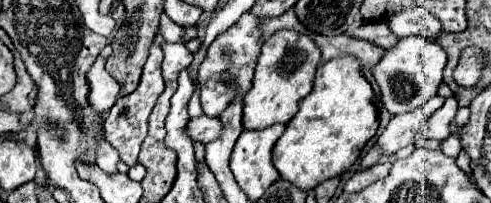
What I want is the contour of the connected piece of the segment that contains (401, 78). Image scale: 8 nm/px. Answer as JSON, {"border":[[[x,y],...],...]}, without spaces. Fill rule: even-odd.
{"border":[[[423,36],[399,38],[395,46],[387,48],[381,60],[371,68],[373,78],[381,90],[381,102],[389,114],[403,114],[419,104],[425,104],[431,96],[437,94],[437,88],[443,82],[443,70],[447,64],[447,52],[433,40]]]}

